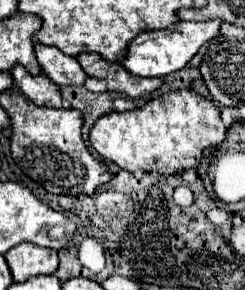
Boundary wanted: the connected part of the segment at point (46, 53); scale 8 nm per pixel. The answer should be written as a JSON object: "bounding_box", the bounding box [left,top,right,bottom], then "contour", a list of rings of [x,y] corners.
{"bounding_box":[35,44,87,86],"contour":[[[35,44],[35,54],[43,74],[49,76],[49,80],[53,80],[57,86],[83,84],[87,80],[87,74],[79,66],[79,62],[73,56],[65,56],[63,52],[59,52],[59,48]]]}

